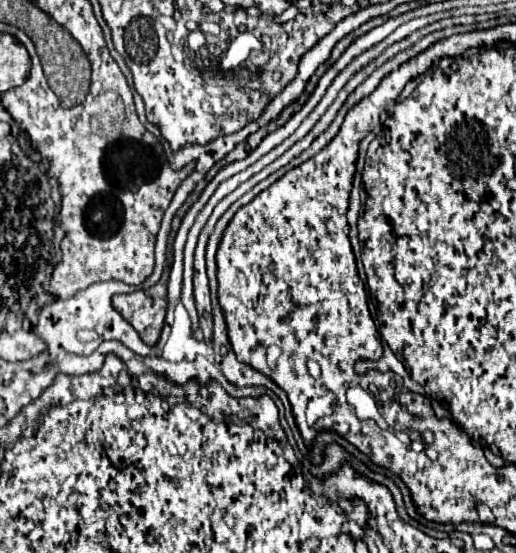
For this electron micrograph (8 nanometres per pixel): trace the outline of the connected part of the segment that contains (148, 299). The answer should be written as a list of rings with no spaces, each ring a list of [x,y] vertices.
[[[162,276],[162,280],[148,290],[136,290],[132,294],[118,294],[112,298],[114,308],[138,330],[140,338],[148,346],[158,344],[160,332],[164,328],[168,306],[166,282],[168,276]]]

